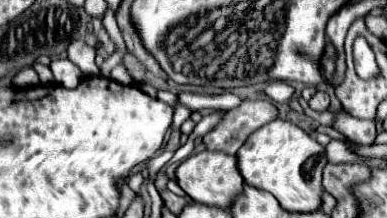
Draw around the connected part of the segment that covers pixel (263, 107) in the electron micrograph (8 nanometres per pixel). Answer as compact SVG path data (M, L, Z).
M246 100L238 108L228 110L222 120L202 136L202 142L208 150L236 154L254 130L274 118L278 118L278 110L268 100Z

